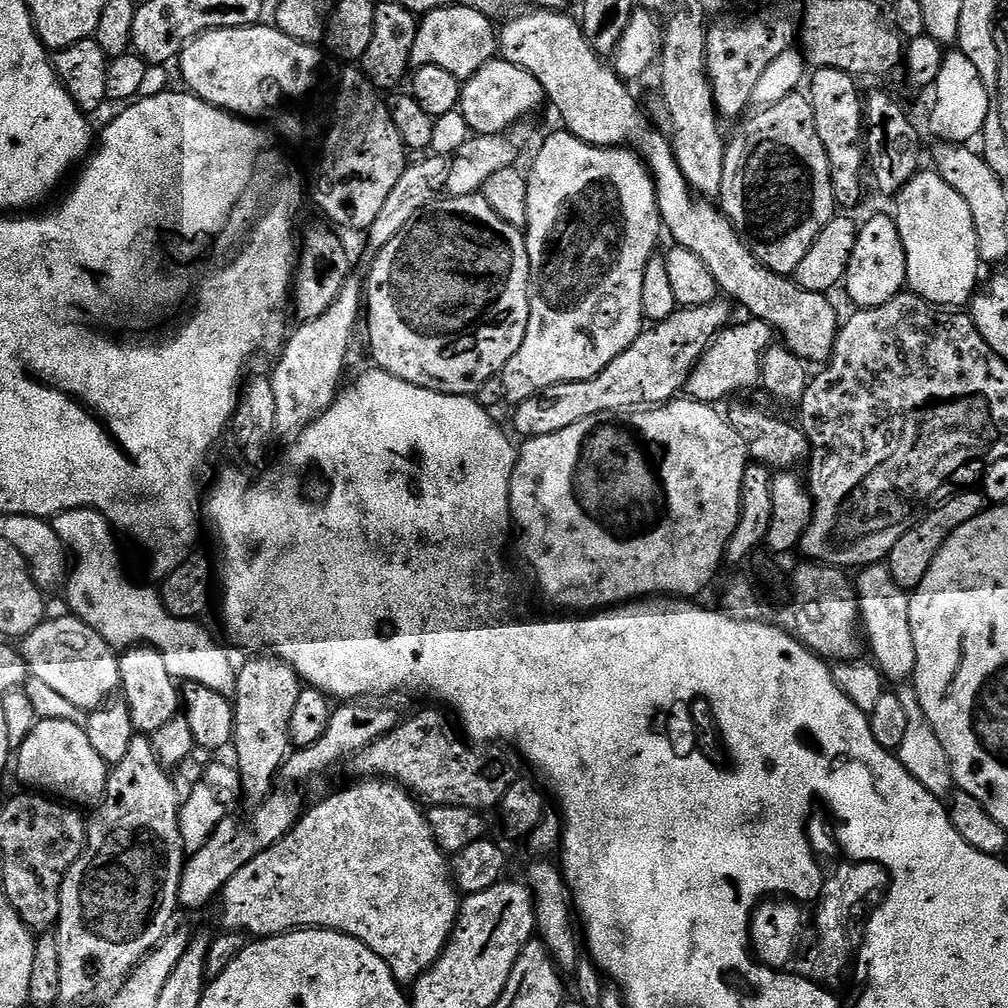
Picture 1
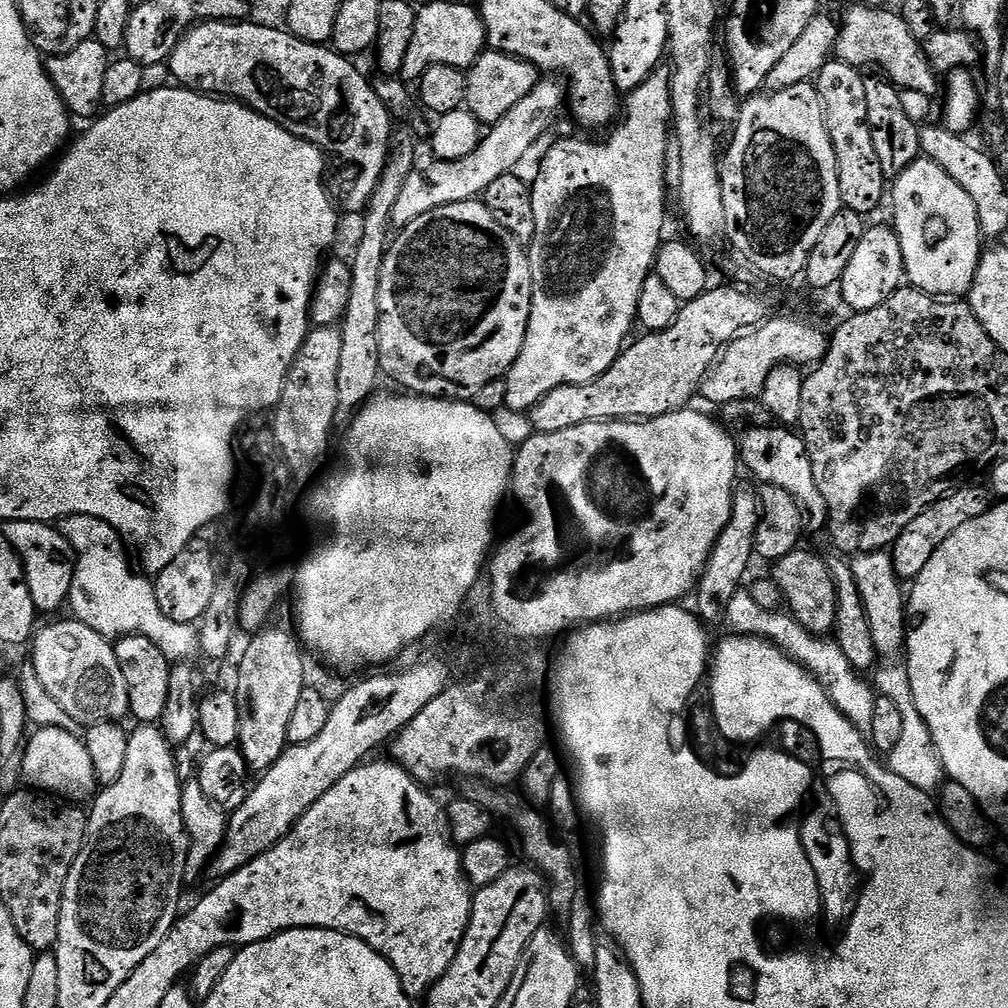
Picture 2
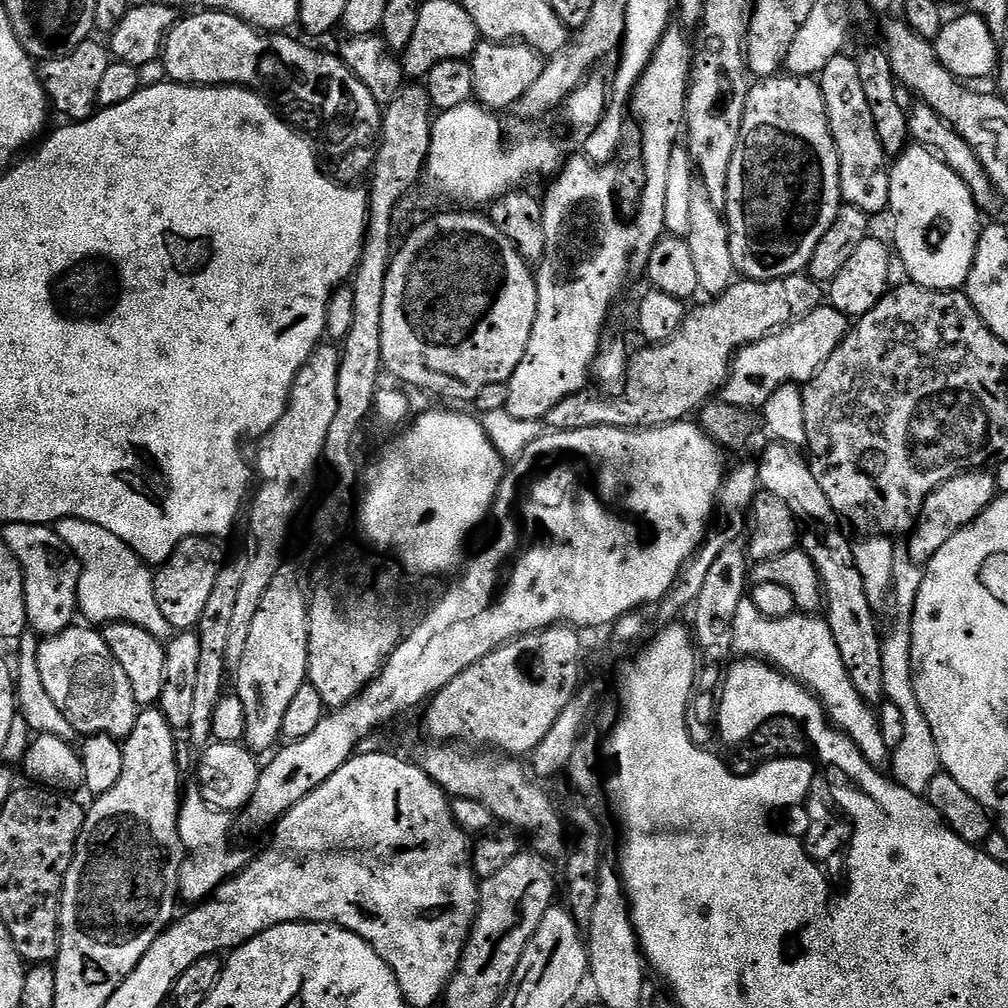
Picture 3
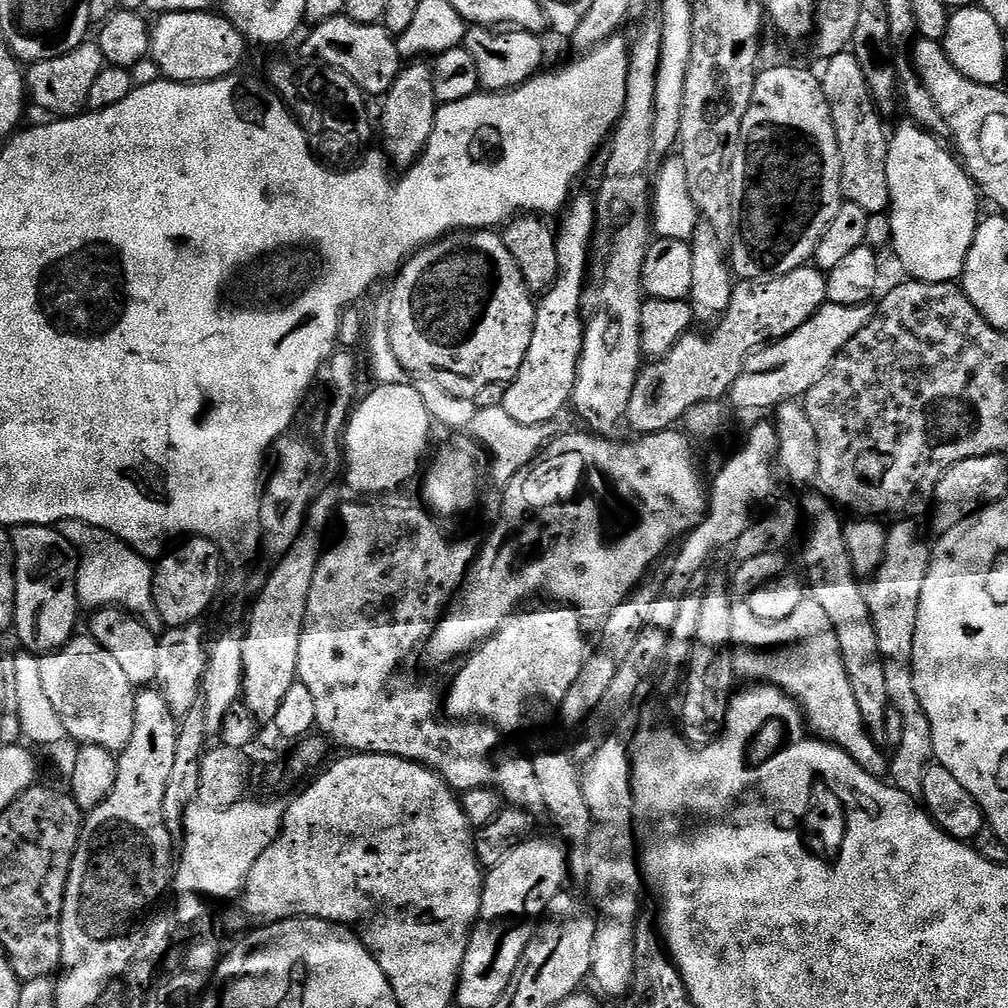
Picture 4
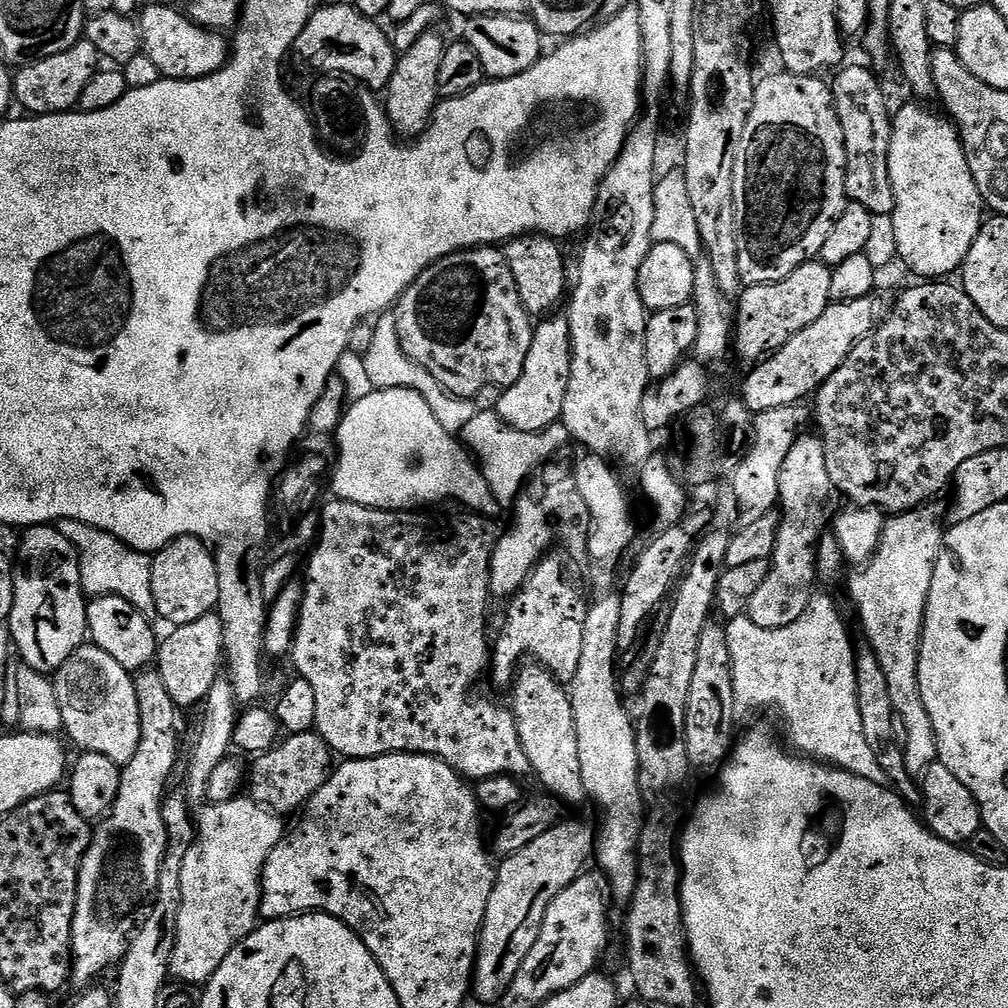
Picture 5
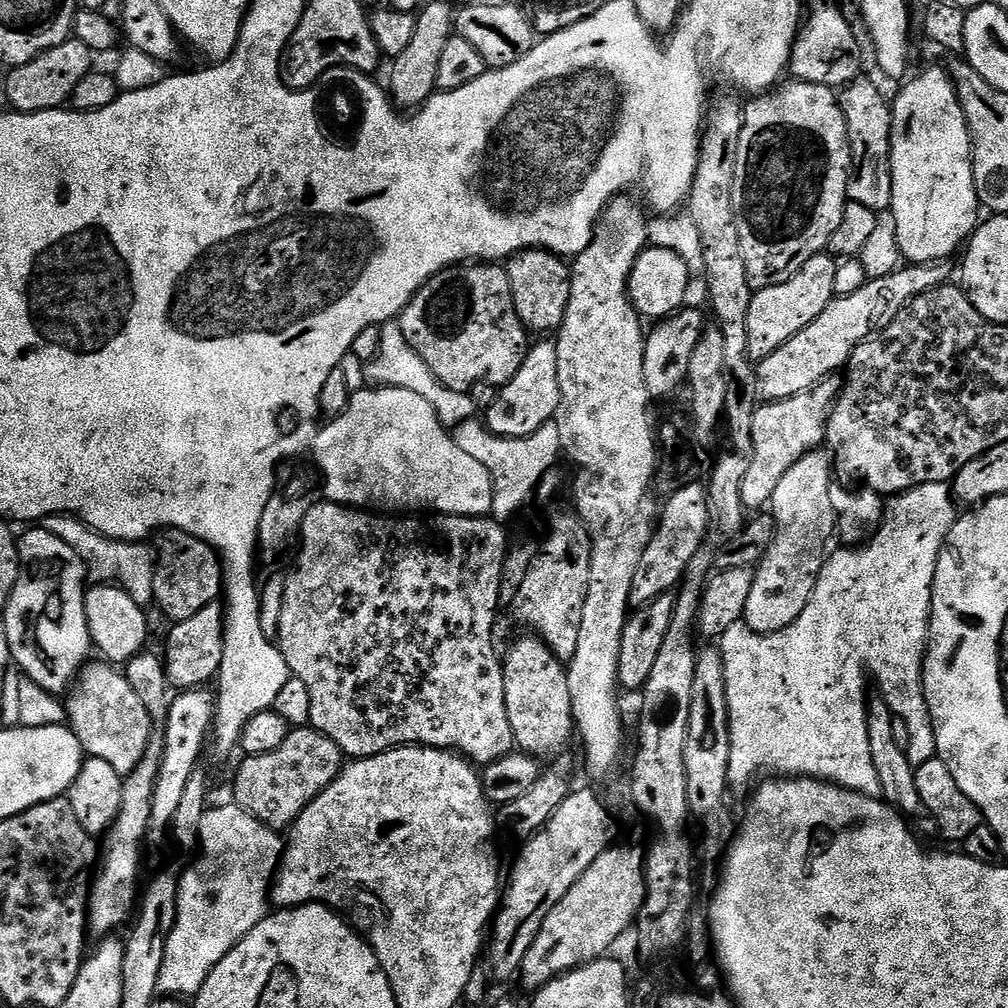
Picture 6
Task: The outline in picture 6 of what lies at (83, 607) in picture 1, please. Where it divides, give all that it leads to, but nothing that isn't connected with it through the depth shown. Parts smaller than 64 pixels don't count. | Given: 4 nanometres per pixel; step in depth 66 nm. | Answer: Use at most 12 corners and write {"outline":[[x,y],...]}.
{"outline":[[74,516],[42,527],[80,556],[93,581],[153,603],[156,557],[144,542],[112,540]]}

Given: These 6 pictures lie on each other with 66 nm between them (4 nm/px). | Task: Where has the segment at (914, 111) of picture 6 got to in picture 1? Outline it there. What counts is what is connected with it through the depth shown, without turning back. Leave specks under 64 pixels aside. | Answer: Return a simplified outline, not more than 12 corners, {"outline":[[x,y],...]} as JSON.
{"outline":[[934,170],[894,197],[907,287],[945,310],[977,295],[970,206]]}

